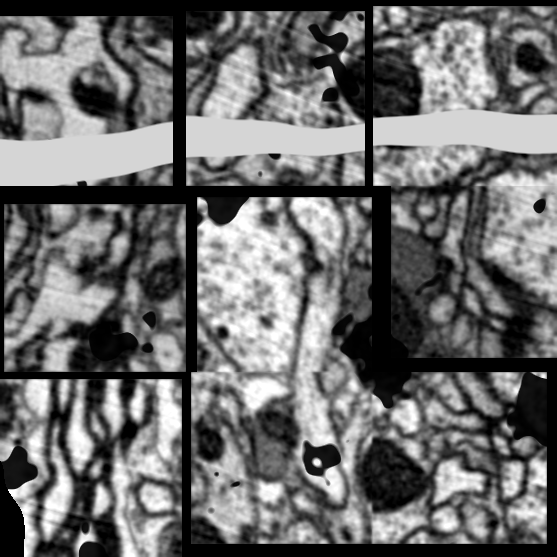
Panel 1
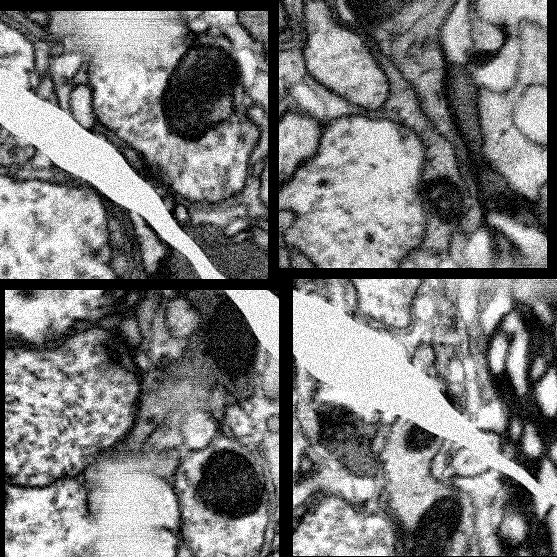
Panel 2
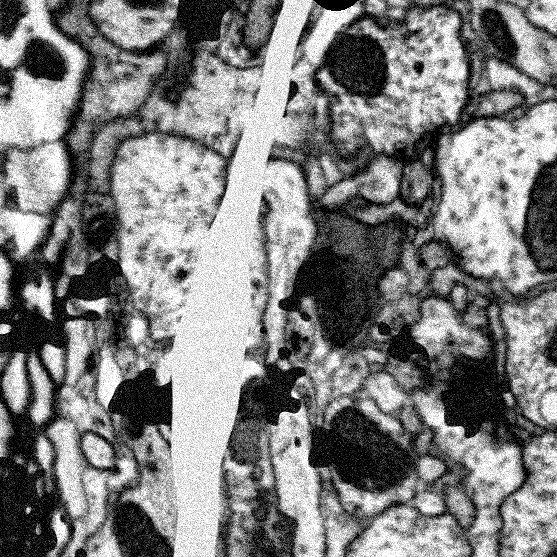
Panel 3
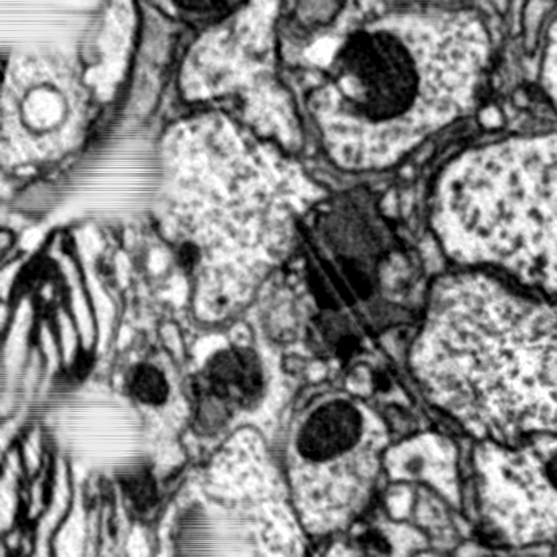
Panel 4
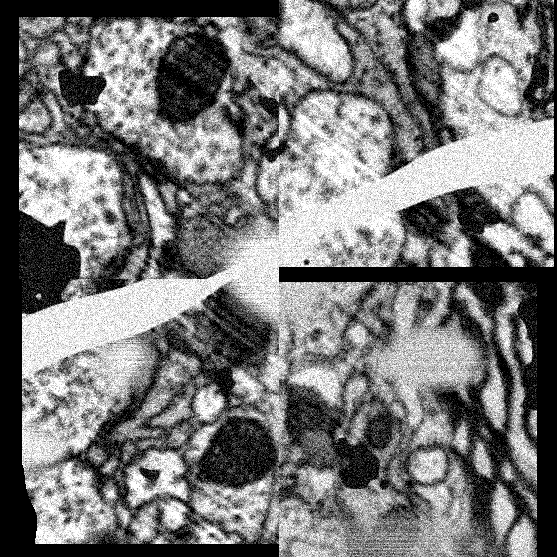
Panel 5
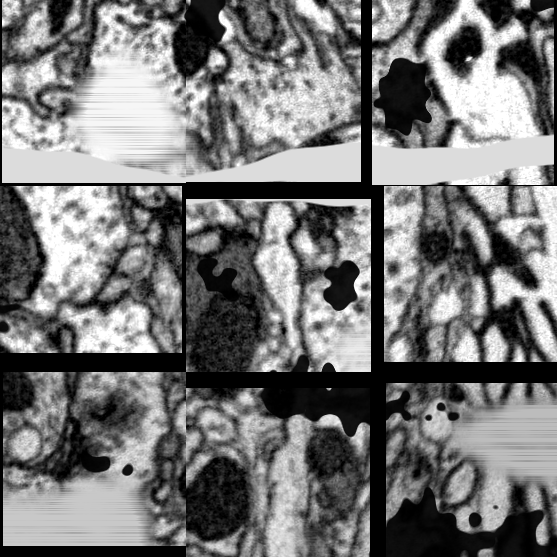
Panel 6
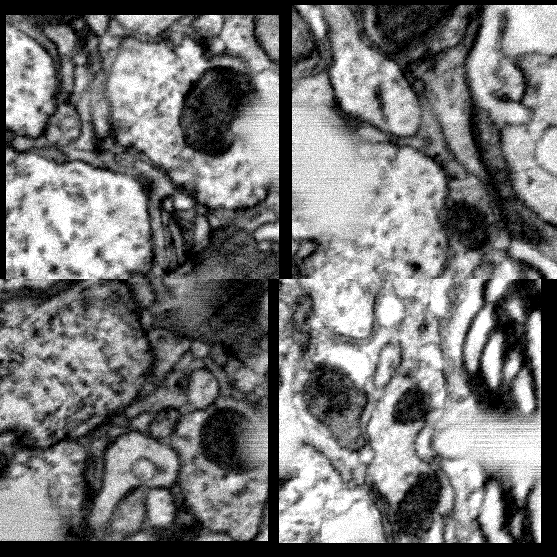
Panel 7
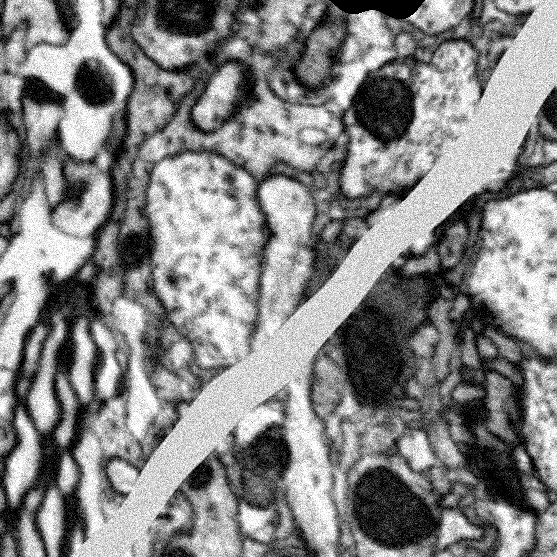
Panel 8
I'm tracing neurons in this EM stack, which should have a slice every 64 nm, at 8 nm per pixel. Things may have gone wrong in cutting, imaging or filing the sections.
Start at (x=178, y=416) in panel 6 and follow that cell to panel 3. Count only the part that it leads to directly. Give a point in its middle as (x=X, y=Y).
(x=382, y=388)

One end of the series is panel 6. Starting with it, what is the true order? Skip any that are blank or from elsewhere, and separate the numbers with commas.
6, 3, 8, 1, 5, 2, 7, 4

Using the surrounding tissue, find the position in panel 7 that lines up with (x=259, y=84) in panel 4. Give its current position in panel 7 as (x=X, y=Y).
(x=343, y=118)

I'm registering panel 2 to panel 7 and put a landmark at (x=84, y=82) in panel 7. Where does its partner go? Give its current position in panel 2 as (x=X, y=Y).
(x=64, y=67)

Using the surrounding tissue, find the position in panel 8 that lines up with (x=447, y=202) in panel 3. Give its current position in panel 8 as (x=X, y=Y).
(x=484, y=264)

